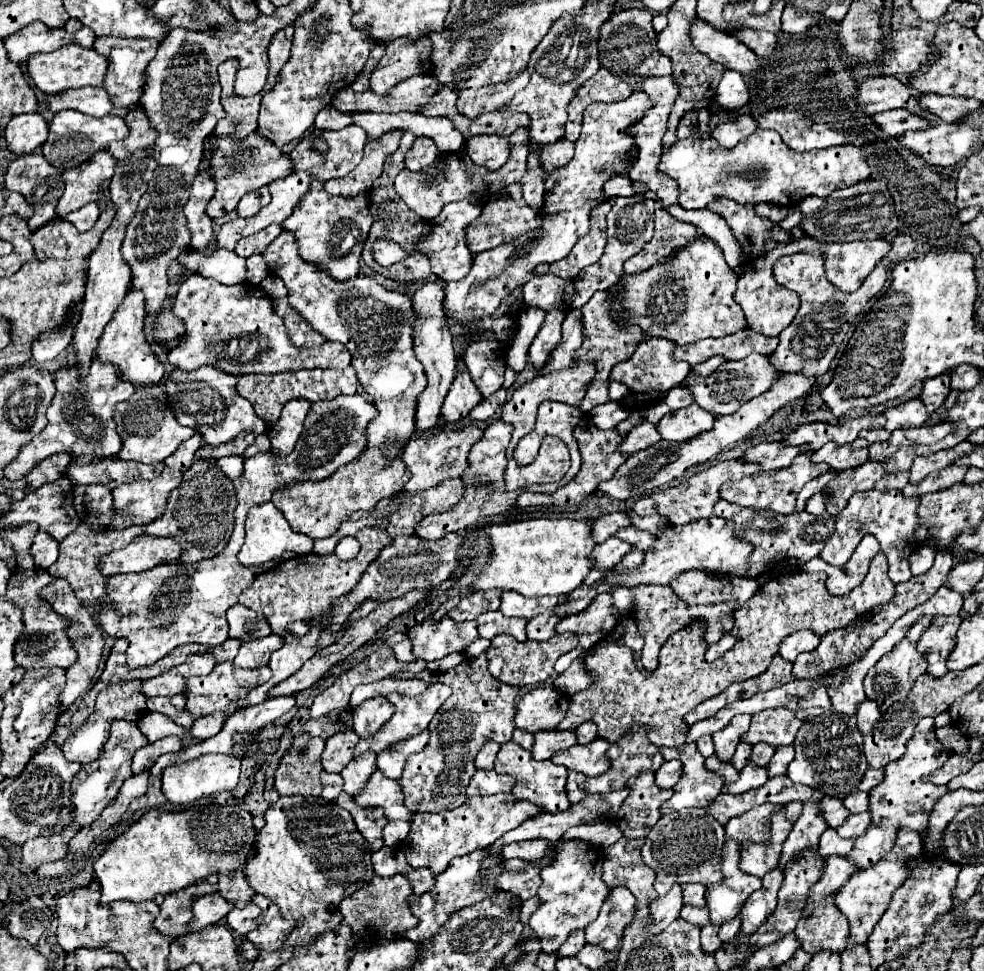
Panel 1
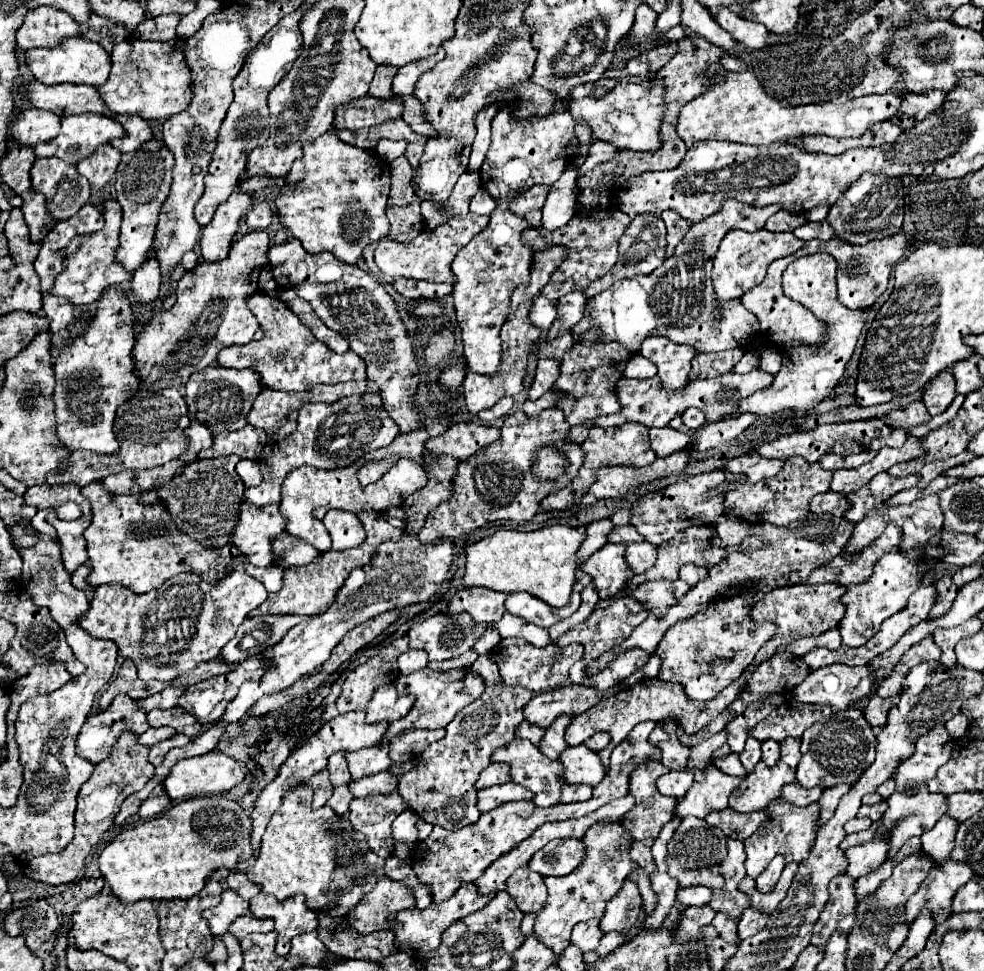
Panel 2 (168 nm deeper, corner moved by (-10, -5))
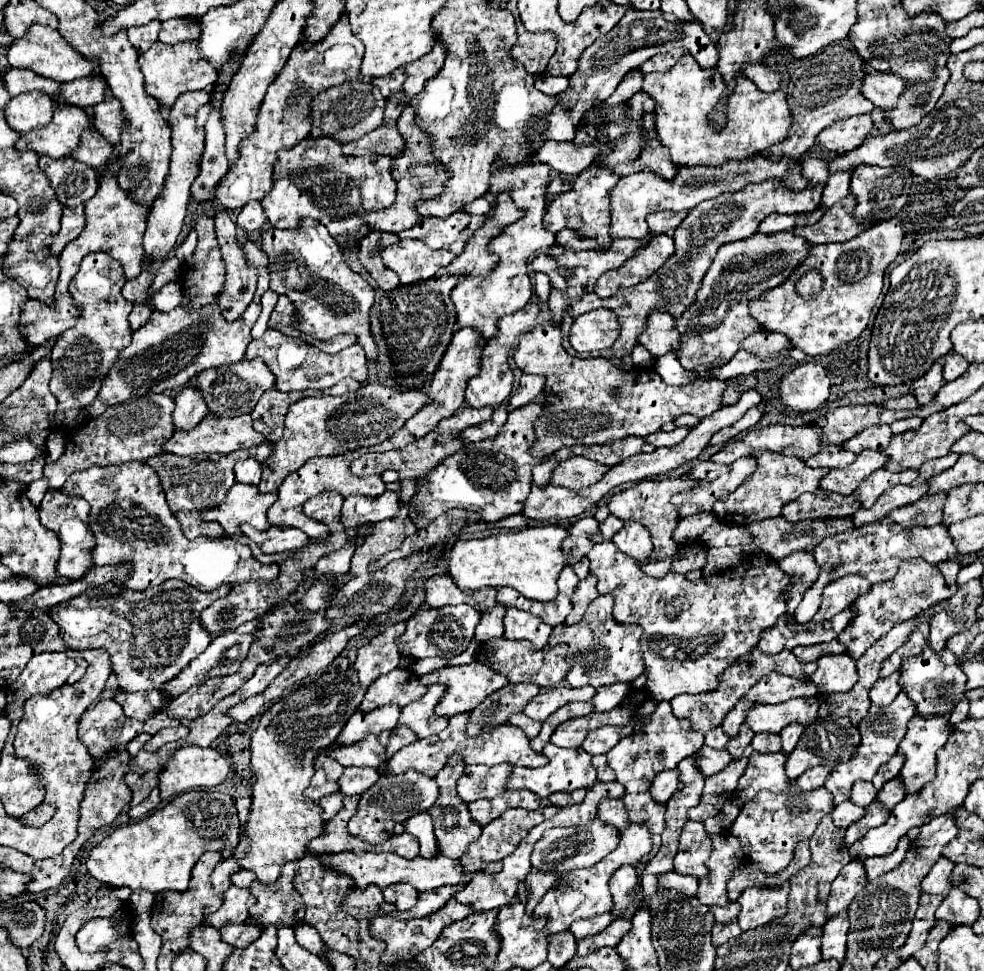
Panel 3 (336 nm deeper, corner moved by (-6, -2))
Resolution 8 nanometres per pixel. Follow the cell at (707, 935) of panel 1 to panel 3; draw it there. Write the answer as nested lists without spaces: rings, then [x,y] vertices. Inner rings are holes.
[[[729,902],[727,906],[711,906],[711,910],[715,914],[715,920],[723,922],[723,924],[737,920],[737,916],[739,916],[739,904],[737,902]]]

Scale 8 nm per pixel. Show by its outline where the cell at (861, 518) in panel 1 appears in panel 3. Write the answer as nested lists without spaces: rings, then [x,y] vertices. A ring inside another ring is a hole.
[[[927,494],[913,502],[911,506],[901,506],[899,510],[891,510],[891,520],[899,522],[901,526],[935,526],[941,524],[943,518],[943,502],[945,494]]]

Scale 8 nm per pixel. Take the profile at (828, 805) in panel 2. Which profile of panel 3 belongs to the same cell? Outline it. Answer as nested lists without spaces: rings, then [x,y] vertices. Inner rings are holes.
[[[899,692],[897,698],[889,704],[889,706],[871,706],[867,712],[867,718],[863,718],[863,722],[859,722],[859,732],[861,732],[861,746],[855,752],[855,756],[851,758],[851,762],[843,762],[841,766],[835,766],[833,772],[829,774],[829,778],[825,780],[825,788],[827,792],[831,792],[833,796],[833,804],[845,802],[849,800],[851,794],[851,786],[857,780],[871,780],[875,776],[875,772],[897,752],[897,746],[907,730],[907,722],[915,716],[915,704],[907,698],[905,692]]]

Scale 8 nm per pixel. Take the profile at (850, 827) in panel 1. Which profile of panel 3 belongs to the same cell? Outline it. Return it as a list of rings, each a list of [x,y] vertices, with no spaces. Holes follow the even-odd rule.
[[[841,802],[841,804],[837,804],[835,806],[835,810],[833,810],[833,822],[835,822],[835,826],[839,826],[839,828],[847,828],[847,826],[851,826],[853,822],[857,822],[859,818],[863,818],[863,808],[859,808],[859,806],[855,806],[853,802]]]

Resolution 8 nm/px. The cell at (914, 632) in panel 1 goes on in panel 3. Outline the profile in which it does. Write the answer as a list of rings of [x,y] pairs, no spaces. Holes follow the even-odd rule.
[[[947,560],[947,562],[941,562],[939,564],[939,570],[943,572],[947,586],[953,586],[955,584],[955,576],[961,570],[961,564],[957,560]]]

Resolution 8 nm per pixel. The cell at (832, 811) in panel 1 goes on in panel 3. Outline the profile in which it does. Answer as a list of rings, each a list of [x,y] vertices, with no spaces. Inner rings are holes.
[[[893,778],[893,780],[889,780],[889,782],[883,786],[883,790],[877,794],[875,802],[883,804],[883,808],[891,810],[891,808],[893,808],[897,802],[901,802],[903,798],[905,798],[905,792],[903,792],[903,788],[901,788],[901,780],[899,780],[899,778]]]

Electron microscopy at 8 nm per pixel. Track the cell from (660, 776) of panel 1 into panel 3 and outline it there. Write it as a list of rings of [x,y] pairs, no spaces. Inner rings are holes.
[[[665,770],[659,772],[651,784],[651,796],[655,802],[665,804],[677,790],[681,790],[683,784],[679,780],[679,772],[677,770]]]

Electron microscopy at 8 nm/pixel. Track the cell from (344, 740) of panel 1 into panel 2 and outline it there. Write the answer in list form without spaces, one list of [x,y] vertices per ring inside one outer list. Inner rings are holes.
[[[333,753],[333,755],[329,757],[327,769],[329,769],[329,773],[331,773],[331,783],[333,783],[333,787],[343,785],[343,783],[349,783],[351,775],[349,775],[349,769],[347,769],[345,753]]]

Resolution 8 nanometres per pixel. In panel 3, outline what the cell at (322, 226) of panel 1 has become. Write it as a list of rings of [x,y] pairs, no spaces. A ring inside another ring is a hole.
[[[305,138],[291,150],[281,150],[279,160],[275,164],[275,184],[273,190],[261,200],[263,210],[269,218],[269,222],[275,228],[287,228],[295,230],[299,226],[299,220],[311,218],[327,226],[333,238],[339,234],[363,234],[367,236],[367,224],[363,222],[363,214],[367,210],[383,210],[389,208],[395,202],[395,180],[391,178],[391,158],[387,156],[345,156],[341,152],[341,144],[333,138]]]

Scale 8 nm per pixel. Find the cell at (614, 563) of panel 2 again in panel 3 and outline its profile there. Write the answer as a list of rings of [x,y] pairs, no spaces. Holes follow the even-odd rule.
[[[611,540],[599,542],[591,548],[587,554],[591,562],[591,574],[597,576],[597,590],[599,594],[613,594],[615,596],[615,608],[613,618],[617,622],[635,622],[643,628],[643,660],[645,660],[645,674],[647,682],[645,688],[655,696],[657,702],[671,700],[677,694],[701,694],[701,692],[713,692],[719,688],[719,674],[733,666],[739,658],[743,658],[747,652],[751,652],[761,634],[775,626],[779,616],[787,612],[785,598],[779,594],[789,586],[787,574],[777,566],[777,562],[771,562],[769,556],[751,556],[751,560],[741,562],[737,568],[731,568],[727,572],[719,572],[709,576],[707,580],[685,580],[683,574],[667,574],[665,578],[651,578],[645,576],[639,564],[623,554]]]

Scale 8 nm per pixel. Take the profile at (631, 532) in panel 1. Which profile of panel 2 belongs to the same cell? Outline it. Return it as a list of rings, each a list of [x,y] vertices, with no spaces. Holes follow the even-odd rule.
[[[621,525],[621,527],[613,527],[613,529],[611,529],[607,541],[609,541],[609,543],[613,541],[613,543],[623,543],[623,545],[627,545],[627,543],[645,541],[645,537],[639,537],[639,533],[637,533],[637,529],[635,529],[633,525]]]

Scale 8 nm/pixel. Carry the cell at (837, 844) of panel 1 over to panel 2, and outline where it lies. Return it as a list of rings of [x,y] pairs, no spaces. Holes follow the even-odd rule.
[[[875,821],[869,829],[865,829],[865,831],[859,831],[859,833],[853,833],[853,835],[847,835],[845,839],[843,839],[843,843],[839,845],[843,851],[847,851],[849,847],[855,847],[855,845],[861,845],[861,843],[867,843],[869,839],[873,839],[873,835],[875,835],[875,831],[879,829],[879,821]]]

